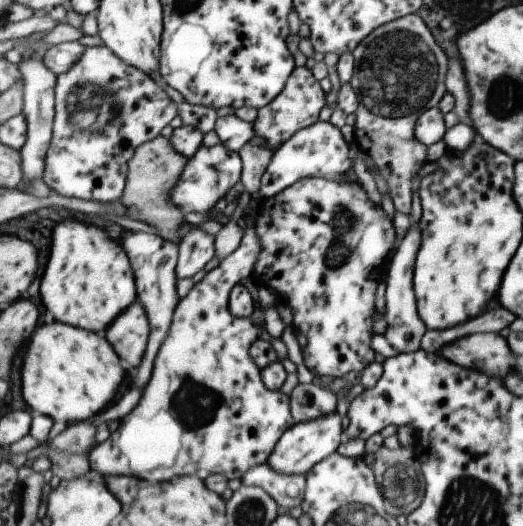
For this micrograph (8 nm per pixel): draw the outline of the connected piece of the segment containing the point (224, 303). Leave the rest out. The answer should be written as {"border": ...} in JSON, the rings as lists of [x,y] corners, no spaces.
{"border":[[[248,207],[244,210],[242,218],[246,224],[243,230],[243,239],[241,239],[241,247],[219,263],[219,266],[214,268],[212,271],[208,271],[207,275],[197,284],[194,284],[190,292],[183,298],[179,305],[177,306],[173,323],[171,324],[171,329],[167,339],[163,342],[163,347],[159,351],[155,363],[155,371],[151,378],[151,383],[148,383],[144,389],[143,399],[141,403],[137,405],[137,409],[123,419],[119,431],[115,430],[111,434],[111,439],[104,441],[95,447],[91,451],[91,465],[92,469],[97,473],[101,473],[107,477],[107,475],[135,475],[135,477],[141,477],[141,479],[147,479],[151,483],[161,483],[161,481],[169,481],[177,475],[199,475],[201,479],[207,479],[211,474],[223,474],[229,479],[238,479],[241,481],[244,475],[258,465],[268,463],[268,459],[272,456],[272,453],[276,449],[276,445],[279,443],[281,437],[284,433],[291,429],[295,424],[295,418],[292,414],[292,402],[291,397],[281,390],[270,390],[268,386],[265,385],[262,369],[253,361],[250,354],[250,349],[252,345],[256,343],[259,337],[259,329],[253,325],[253,321],[250,318],[238,318],[235,317],[231,310],[229,309],[230,297],[232,296],[233,288],[239,284],[241,279],[245,279],[247,276],[251,276],[253,273],[257,258],[261,253],[260,237],[258,236],[256,230],[256,221],[250,219],[250,212]]]}

